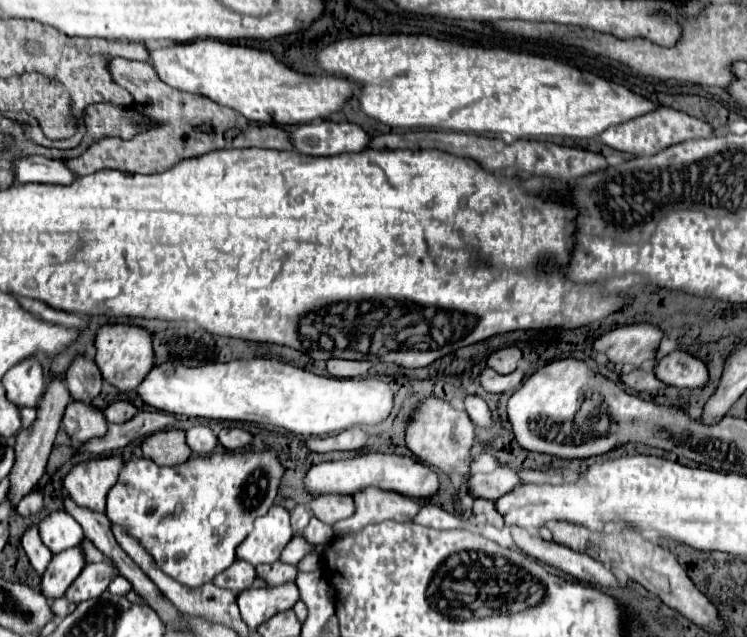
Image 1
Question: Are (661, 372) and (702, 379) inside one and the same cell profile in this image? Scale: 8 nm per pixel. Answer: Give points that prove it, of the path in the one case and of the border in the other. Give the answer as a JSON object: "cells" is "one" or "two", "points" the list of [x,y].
{"cells":"one","points":[[668,377]]}

